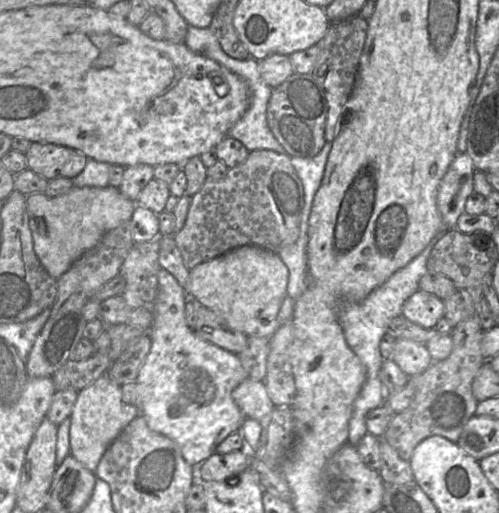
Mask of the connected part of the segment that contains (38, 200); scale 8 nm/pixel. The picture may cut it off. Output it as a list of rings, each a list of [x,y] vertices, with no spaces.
[[[76,187],[67,193],[50,197],[44,193],[32,193],[26,196],[29,226],[33,237],[34,251],[45,270],[57,280],[86,251],[94,248],[102,237],[112,229],[131,220],[136,202],[124,196],[116,187]]]

